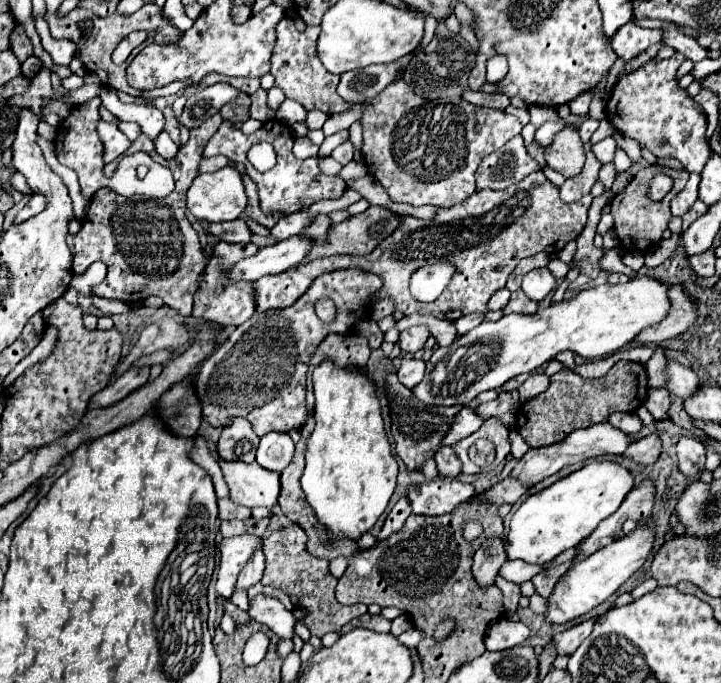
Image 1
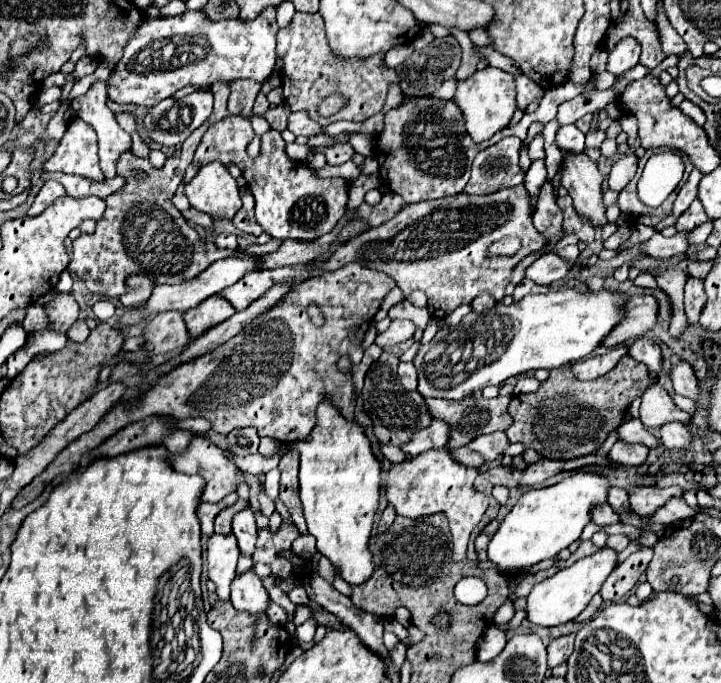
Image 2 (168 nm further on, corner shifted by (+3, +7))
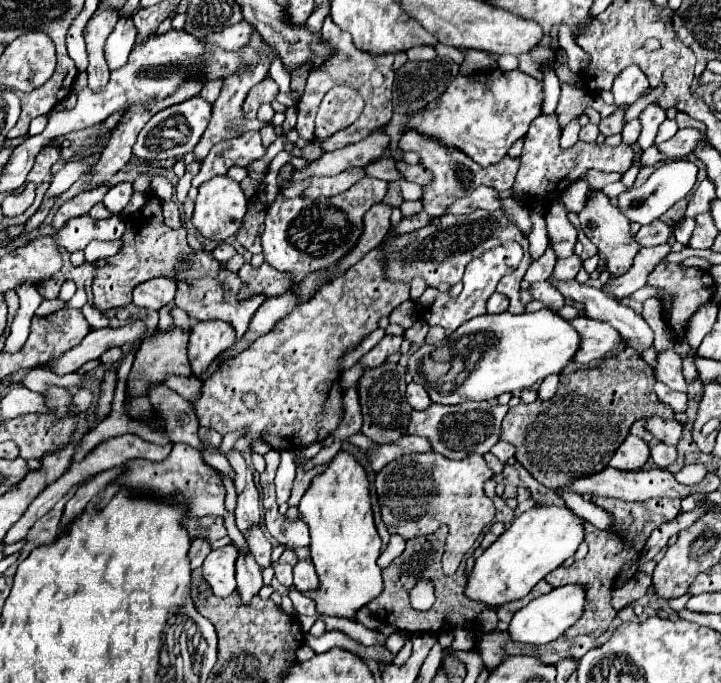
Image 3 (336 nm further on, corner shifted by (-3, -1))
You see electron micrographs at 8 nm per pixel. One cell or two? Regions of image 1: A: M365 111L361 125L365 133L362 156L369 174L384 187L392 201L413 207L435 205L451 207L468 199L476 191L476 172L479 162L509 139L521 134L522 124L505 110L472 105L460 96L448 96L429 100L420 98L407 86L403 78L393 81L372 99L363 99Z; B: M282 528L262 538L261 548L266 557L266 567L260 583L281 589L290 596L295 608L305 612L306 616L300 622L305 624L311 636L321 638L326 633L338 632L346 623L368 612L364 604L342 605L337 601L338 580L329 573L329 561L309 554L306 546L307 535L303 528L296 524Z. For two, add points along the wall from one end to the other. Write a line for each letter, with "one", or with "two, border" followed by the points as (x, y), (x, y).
A: one
B: one

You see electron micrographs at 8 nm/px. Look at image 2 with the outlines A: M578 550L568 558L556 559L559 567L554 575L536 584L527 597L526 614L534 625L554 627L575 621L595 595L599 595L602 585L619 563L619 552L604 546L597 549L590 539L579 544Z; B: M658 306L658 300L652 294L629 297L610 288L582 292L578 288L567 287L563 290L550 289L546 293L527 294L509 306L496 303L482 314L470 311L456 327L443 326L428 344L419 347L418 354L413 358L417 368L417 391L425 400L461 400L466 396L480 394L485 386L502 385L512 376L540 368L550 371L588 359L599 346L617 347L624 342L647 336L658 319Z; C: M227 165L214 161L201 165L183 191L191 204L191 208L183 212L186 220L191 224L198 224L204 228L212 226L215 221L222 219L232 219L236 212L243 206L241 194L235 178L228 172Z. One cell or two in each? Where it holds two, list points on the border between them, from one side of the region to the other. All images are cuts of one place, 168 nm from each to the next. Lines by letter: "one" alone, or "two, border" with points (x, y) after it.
A: two, border (596, 548), (592, 553), (580, 557), (570, 565), (559, 569)
B: two, border (629, 297), (626, 300), (627, 314), (602, 341), (602, 345)
C: two, border (191, 207), (208, 213), (214, 221)

